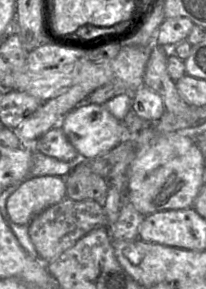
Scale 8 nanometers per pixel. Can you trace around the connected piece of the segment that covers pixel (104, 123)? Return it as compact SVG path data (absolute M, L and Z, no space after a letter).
M83 102L68 112L57 126L60 126L80 158L94 159L116 147L126 136L122 121L116 119L103 104Z

